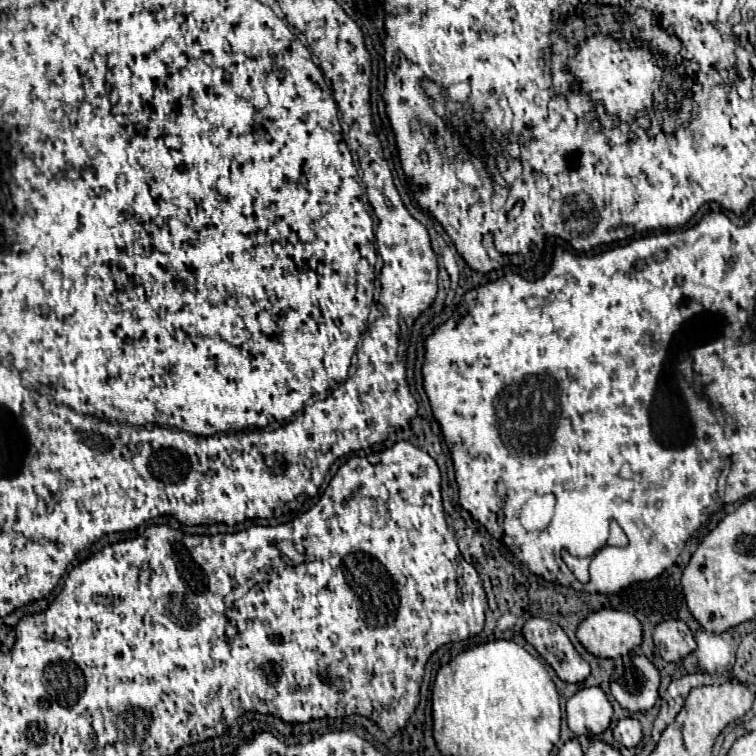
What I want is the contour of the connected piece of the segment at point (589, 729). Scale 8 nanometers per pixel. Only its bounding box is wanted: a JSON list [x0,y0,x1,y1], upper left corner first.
[566,686,612,734]

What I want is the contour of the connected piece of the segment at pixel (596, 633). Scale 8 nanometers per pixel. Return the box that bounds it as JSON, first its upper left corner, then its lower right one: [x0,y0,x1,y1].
[576,610,642,658]

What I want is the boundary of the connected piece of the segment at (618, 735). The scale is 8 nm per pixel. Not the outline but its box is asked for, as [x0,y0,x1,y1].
[614,718,642,748]

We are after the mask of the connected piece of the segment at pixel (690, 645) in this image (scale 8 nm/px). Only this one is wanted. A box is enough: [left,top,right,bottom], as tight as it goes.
[654,620,696,662]

